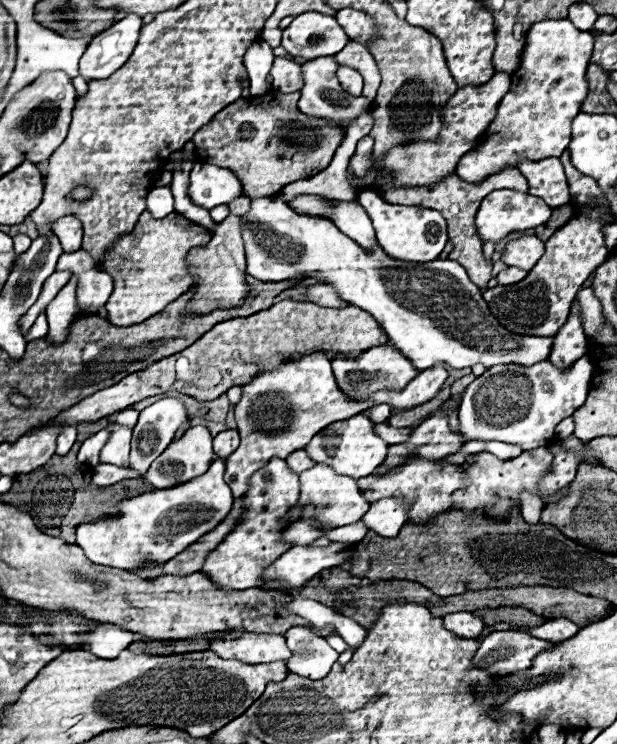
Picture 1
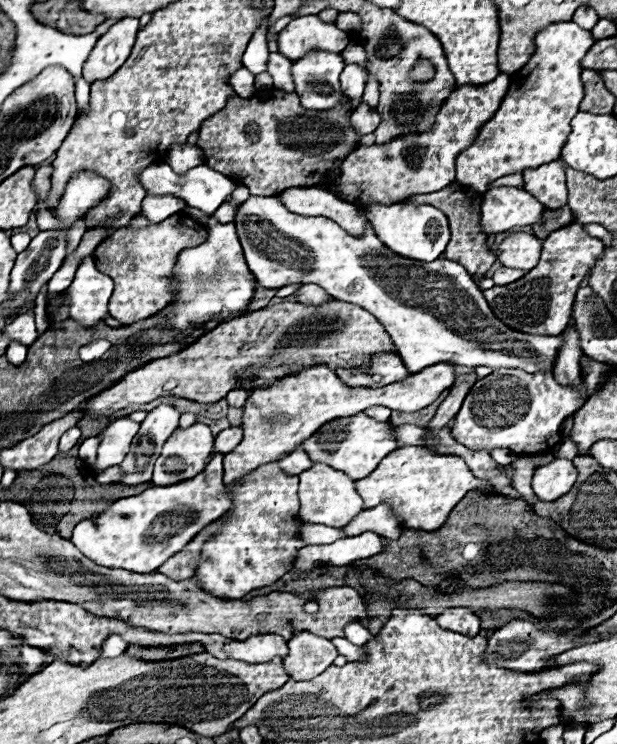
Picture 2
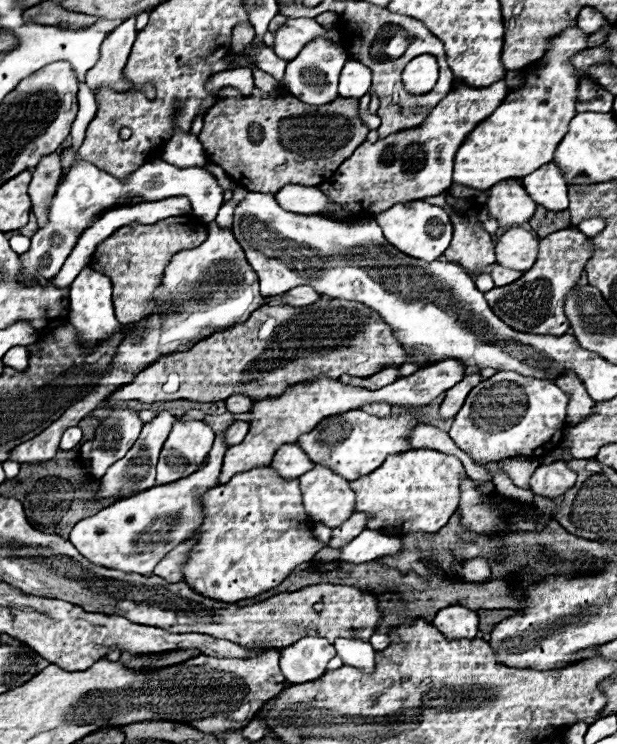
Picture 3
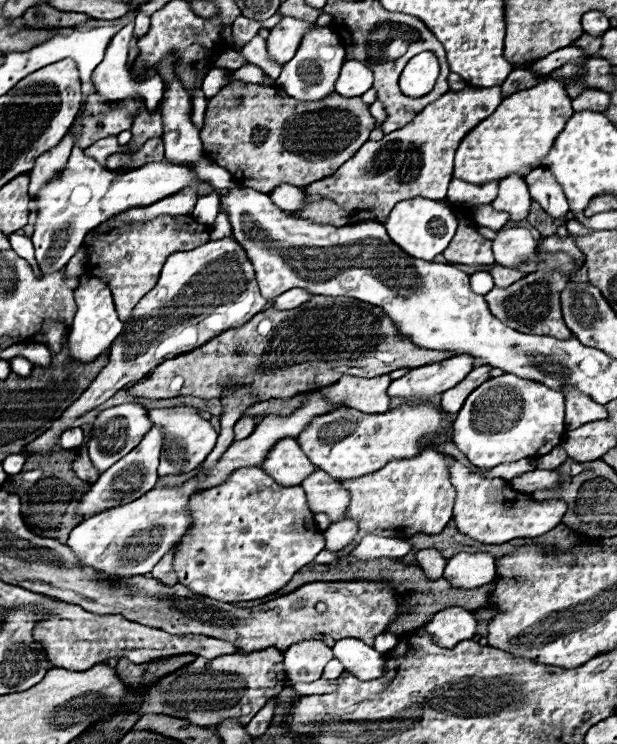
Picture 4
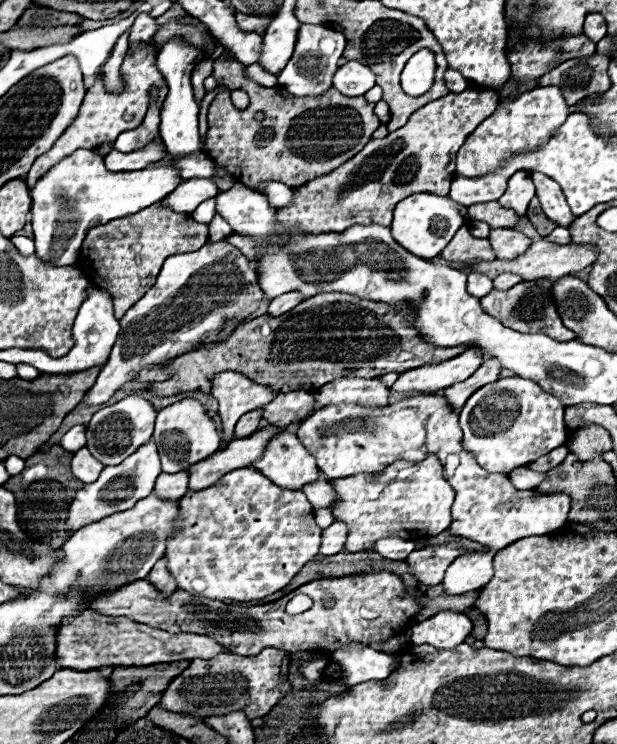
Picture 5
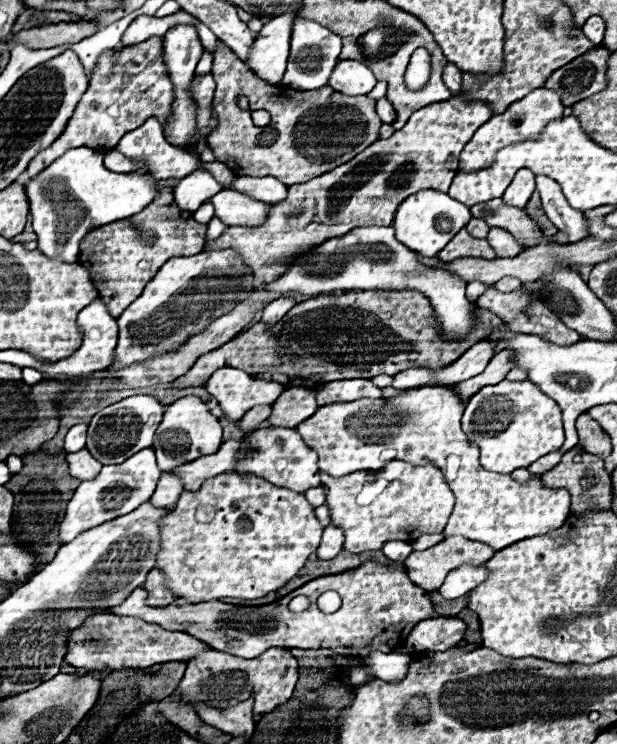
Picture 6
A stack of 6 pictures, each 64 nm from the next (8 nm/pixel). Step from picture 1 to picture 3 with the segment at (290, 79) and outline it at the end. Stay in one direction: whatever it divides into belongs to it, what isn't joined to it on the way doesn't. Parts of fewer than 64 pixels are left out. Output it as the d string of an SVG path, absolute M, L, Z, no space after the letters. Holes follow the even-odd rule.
M266 46L256 54L256 60L258 60L258 68L260 68L260 70L264 70L264 72L270 74L270 76L274 76L274 78L282 84L284 72L286 72L286 66L288 66L286 60L278 58L278 56L276 56L270 48L266 48Z

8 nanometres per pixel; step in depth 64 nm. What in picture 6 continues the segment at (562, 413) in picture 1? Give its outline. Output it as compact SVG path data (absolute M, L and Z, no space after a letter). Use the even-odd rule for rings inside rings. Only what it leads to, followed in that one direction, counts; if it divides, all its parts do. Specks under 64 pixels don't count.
M502 380L476 392L476 396L466 402L462 430L468 440L480 448L480 464L498 474L526 468L564 444L560 406L530 380Z

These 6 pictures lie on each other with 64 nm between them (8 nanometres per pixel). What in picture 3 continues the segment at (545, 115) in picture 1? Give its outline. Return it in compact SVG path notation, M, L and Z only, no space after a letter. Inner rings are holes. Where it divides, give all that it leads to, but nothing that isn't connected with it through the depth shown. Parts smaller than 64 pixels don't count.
M578 26L564 28L558 36L550 38L548 48L542 56L544 64L528 66L524 70L524 84L518 88L512 88L510 94L504 98L504 102L496 108L496 112L492 112L492 116L488 116L476 130L472 130L468 140L458 150L456 160L454 160L454 182L456 184L464 184L474 190L488 190L500 180L524 178L532 174L536 168L552 162L556 148L560 140L564 138L564 134L568 132L568 124L572 116L576 114L576 100L578 100L580 86L574 76L576 68L572 66L572 58L586 48L588 48L588 34L582 32Z

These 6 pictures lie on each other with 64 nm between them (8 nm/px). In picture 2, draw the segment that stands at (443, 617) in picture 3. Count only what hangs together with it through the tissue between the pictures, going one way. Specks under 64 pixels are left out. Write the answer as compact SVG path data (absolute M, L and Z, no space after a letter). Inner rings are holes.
M452 608L452 610L436 616L436 620L442 628L460 632L464 636L476 636L480 632L480 618L466 608Z

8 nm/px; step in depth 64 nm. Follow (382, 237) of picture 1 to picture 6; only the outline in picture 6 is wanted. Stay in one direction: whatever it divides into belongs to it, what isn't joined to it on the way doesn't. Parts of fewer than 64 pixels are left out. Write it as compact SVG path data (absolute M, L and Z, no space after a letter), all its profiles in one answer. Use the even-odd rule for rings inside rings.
M422 190L418 194L408 196L396 210L394 216L394 230L396 230L396 238L410 248L412 252L432 258L438 256L438 252L448 244L448 240L452 240L452 236L456 236L456 232L460 228L464 228L470 222L470 208L460 204L458 200L452 200L448 194L444 192L436 192L436 190Z

